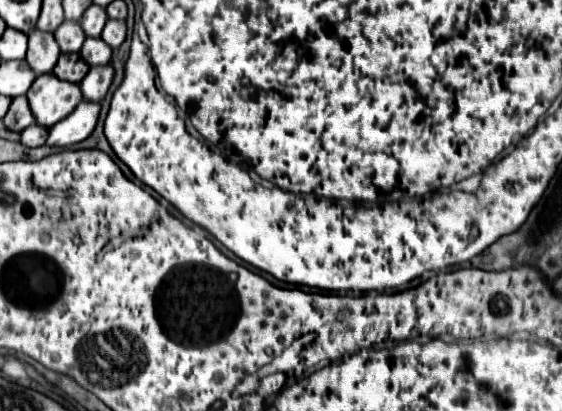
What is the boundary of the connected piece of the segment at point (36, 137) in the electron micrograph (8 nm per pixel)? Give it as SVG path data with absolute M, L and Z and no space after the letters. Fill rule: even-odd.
M32 124L22 132L22 144L30 148L42 146L46 144L46 136L48 136L48 128L38 128L38 124Z

